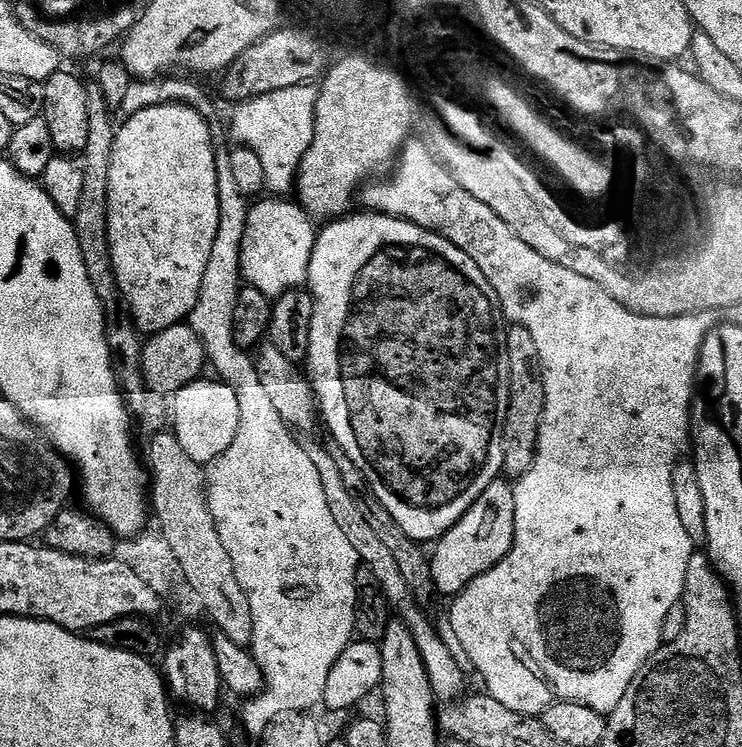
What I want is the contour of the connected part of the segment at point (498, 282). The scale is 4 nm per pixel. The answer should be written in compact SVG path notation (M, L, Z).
M409 139L398 157L398 163L395 165L395 168L396 173L394 173L389 180L384 180L381 184L376 184L377 182L369 182L363 185L362 191L358 196L359 203L364 203L365 205L363 207L367 209L367 211L375 212L382 216L393 216L399 220L408 220L411 224L422 226L426 230L430 230L434 234L438 234L442 238L454 242L454 246L466 250L466 254L470 254L470 258L474 258L474 262L478 262L478 270L482 270L482 274L486 274L490 286L494 286L496 297L500 300L500 310L503 319L507 321L509 325L517 324L526 330L530 330L530 334L534 338L534 343L538 346L540 373L544 379L544 389L546 390L544 417L540 423L540 438L538 440L538 446L536 447L534 466L530 466L530 470L526 470L526 474L520 477L519 480L515 481L514 484L514 546L512 547L510 554L506 554L506 558L502 558L502 562L498 562L498 566L494 566L494 570L490 570L486 574L474 578L474 582L470 582L470 586L466 586L466 590L462 590L459 596L451 601L452 612L450 612L450 618L454 622L454 634L458 634L458 640L462 644L462 649L465 650L468 658L472 660L478 676L481 676L481 678L488 683L488 688L486 688L487 695L494 697L498 702L502 702L502 706L514 710L515 713L522 713L524 716L537 717L543 715L546 708L552 704L556 704L557 701L560 700L578 702L582 706L590 706L590 710L594 710L595 712L611 714L618 706L618 702L622 702L622 698L626 694L630 682L634 682L638 670L642 670L642 666L645 662L662 647L662 622L666 622L666 614L670 614L670 606L681 603L684 594L686 570L688 569L688 563L690 562L690 558L694 551L694 545L690 538L690 534L686 534L686 526L682 526L682 518L678 518L678 506L674 503L674 474L672 473L672 470L681 460L685 459L687 452L684 451L686 451L687 448L689 451L690 441L694 436L692 395L695 394L696 388L698 392L700 351L704 345L704 340L708 337L708 333L712 331L708 326L708 316L705 316L703 312L690 314L689 316L675 316L674 318L650 318L649 316L643 316L642 314L634 314L630 310L626 310L626 306L614 302L614 298L610 298L610 294L606 294L606 290L602 290L602 286L590 282L590 278L582 278L582 274L573 274L571 270L566 270L566 266L558 266L554 262L550 262L550 258L542 258L542 254L538 254L538 250L530 250L530 246L526 246L526 242L522 242L522 238L518 238L518 234L514 234L514 230L510 230L510 226L506 226L506 222L502 222L502 218L498 218L498 214L494 214L494 210L490 210L490 206L486 206L486 202L478 202L478 198L474 198L474 194L466 194L466 190L462 190L462 186L458 186L456 179L444 169L443 164L437 160L436 155L430 151L427 143L425 143L423 139Z

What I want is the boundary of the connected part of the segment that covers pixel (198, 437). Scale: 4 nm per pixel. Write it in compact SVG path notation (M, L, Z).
M201 378L188 384L174 394L172 404L172 420L178 442L182 442L182 450L194 458L194 462L205 466L211 465L234 442L234 434L238 434L238 398L227 382L219 379Z

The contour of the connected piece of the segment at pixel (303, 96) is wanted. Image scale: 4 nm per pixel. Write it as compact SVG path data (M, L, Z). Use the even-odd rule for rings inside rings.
M312 84L290 86L286 90L274 90L270 94L255 96L235 105L236 113L232 116L232 136L237 145L252 148L258 154L262 166L266 170L266 188L272 192L292 192L296 187L296 177L300 171L300 163L310 150L310 142L314 138L316 125L316 98L318 92Z

